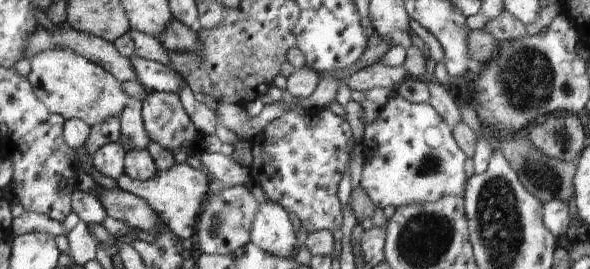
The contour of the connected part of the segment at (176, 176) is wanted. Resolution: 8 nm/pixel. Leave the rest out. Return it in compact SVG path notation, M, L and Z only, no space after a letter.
M175 163L170 169L158 171L153 178L146 181L133 180L123 173L116 180L116 184L119 189L145 199L157 213L159 220L171 228L171 232L174 232L180 239L191 238L195 234L195 224L201 214L201 204L203 204L205 196L208 196L207 184L209 182L207 182L205 170L193 170L193 167L187 163Z

